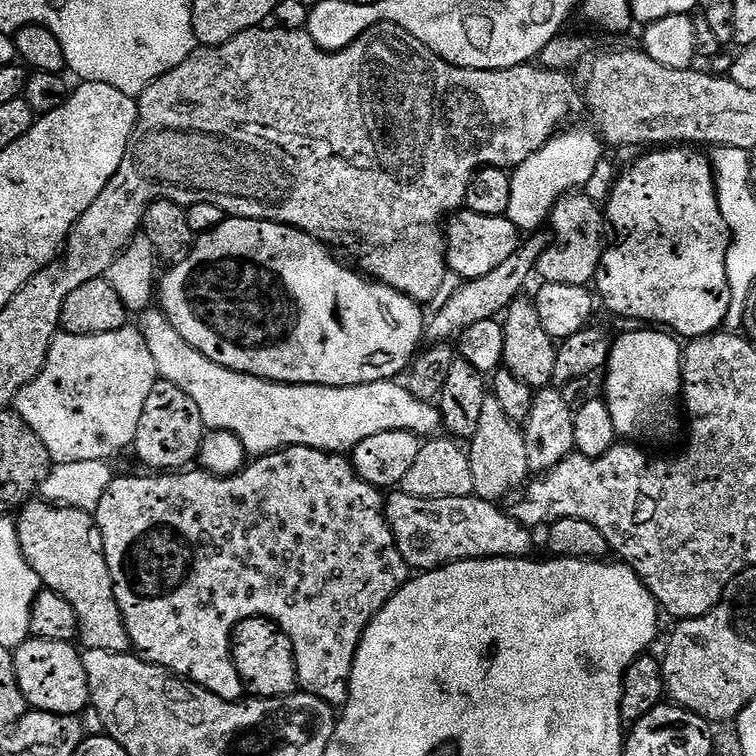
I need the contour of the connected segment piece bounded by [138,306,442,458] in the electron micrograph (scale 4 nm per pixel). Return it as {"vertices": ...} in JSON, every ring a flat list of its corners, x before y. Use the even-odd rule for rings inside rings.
{"vertices":[[153,306,139,313,138,320,142,338,146,338,146,346,150,346,150,355,154,358,159,379,174,382,174,386,186,390,186,394,190,394,192,401,198,405,205,429,234,434,249,457,268,456,279,448,294,446,344,454,355,448,358,442,390,430,406,430,421,438,441,431,439,411,431,403,414,398,414,394,406,391,403,383,396,380,379,380,345,388,321,384,277,384,274,380,247,376,210,362,194,346,190,346,190,342,186,342,178,330,174,330,170,318,159,307]]}

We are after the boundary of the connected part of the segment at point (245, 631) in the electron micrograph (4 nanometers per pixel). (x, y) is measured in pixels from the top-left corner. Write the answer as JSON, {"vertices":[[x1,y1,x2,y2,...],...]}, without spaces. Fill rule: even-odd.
{"vertices":[[265,616,246,618,238,622,232,631,232,661,238,670,238,678,244,684,249,697,265,700,290,696,297,691,296,659,290,638,273,620]]}

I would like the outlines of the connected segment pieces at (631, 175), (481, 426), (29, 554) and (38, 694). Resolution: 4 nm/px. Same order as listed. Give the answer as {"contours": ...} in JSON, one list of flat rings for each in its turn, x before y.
{"contours":[[[664,146,661,147,659,150,648,150,645,151,648,152,645,154,645,156,637,155,635,159,632,160,631,163,627,165,624,169,625,172,621,174,620,177,616,180,616,185,612,188,612,193,608,196,608,208,606,204,606,220,607,223,610,225,610,232,612,235,612,232,614,235,616,235,616,241,611,241,610,246,605,247,604,249,604,257,602,258,602,262,600,263,600,269,596,271,596,279,594,281,594,288,595,291,598,293,598,300,601,305,604,304,606,307,609,308,610,311,613,312,615,315,614,317,619,319,638,319,643,321,645,325,648,326,659,326,661,329,667,330,669,333,675,334,677,337,683,338,685,341,690,340,697,340,700,336,710,336,713,335,721,327,720,324,723,322,724,319,728,316,728,311,731,310,732,306,734,306,734,299,731,296,730,292,730,283,727,282,727,254,728,254,728,245,729,245,729,233,725,228,724,222,723,222,723,216,721,216,719,212,719,204,718,200,716,198,716,177,713,175,713,169,712,169,712,162,711,159,707,155,703,156,703,151,700,150,693,150,691,147,688,146]],[[490,394,484,397,482,415,478,417,478,430,466,451,470,458,470,471,474,474,474,493,483,500,504,502,511,492,519,493,529,483,524,433,517,421,507,417,501,404]],[[33,498,19,509,16,529,22,554,26,562,30,562,34,574,38,574,41,585,49,592,62,594,62,598,66,598,66,602,74,606,74,614,78,616,79,643,87,650,127,653,132,646,130,634,118,610,118,602,114,598,110,566,106,566,104,547,100,532,96,528,95,515,80,508,65,508,58,504,50,504,43,498]],[[29,638,15,649,14,666,18,686,29,709,59,716,76,716,89,707,92,695,86,682,86,666,81,649,75,643]]]}

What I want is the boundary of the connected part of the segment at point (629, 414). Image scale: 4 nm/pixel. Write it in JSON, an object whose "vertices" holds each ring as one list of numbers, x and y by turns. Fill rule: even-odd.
{"vertices":[[643,330,640,332,626,332,617,335,612,341,612,353,608,355,608,367,603,373,604,392,602,398,608,404,610,418,614,418,614,430,617,437,623,438,628,442,644,442,640,440,664,440,676,428,676,412,678,416,678,405,682,400,682,389,680,386,680,362,682,359,682,344,675,335,669,334,664,330]]}

